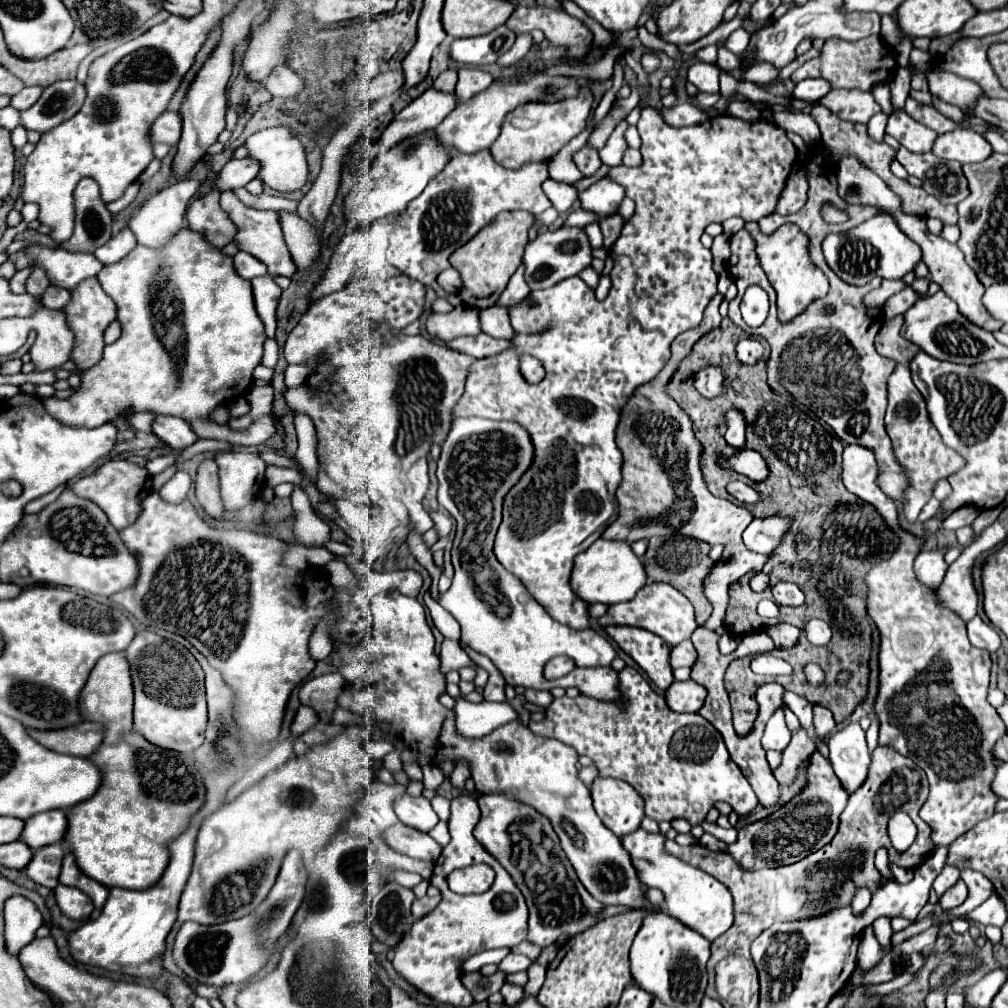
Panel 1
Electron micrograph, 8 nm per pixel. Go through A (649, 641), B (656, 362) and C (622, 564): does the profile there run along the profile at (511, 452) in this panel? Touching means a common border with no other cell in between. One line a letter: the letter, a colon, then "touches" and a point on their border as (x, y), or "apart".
A: touches (610, 640)
B: touches (502, 518)
C: apart

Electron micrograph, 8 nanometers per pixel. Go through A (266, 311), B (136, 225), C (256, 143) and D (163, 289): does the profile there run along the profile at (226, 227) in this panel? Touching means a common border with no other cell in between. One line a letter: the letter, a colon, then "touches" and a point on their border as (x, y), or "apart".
A: apart
B: touches (185, 213)
C: apart
D: touches (203, 237)

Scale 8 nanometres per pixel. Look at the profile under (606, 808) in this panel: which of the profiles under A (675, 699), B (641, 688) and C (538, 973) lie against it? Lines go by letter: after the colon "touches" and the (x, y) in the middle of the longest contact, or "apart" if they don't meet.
A: apart
B: touches (631, 786)
C: apart

